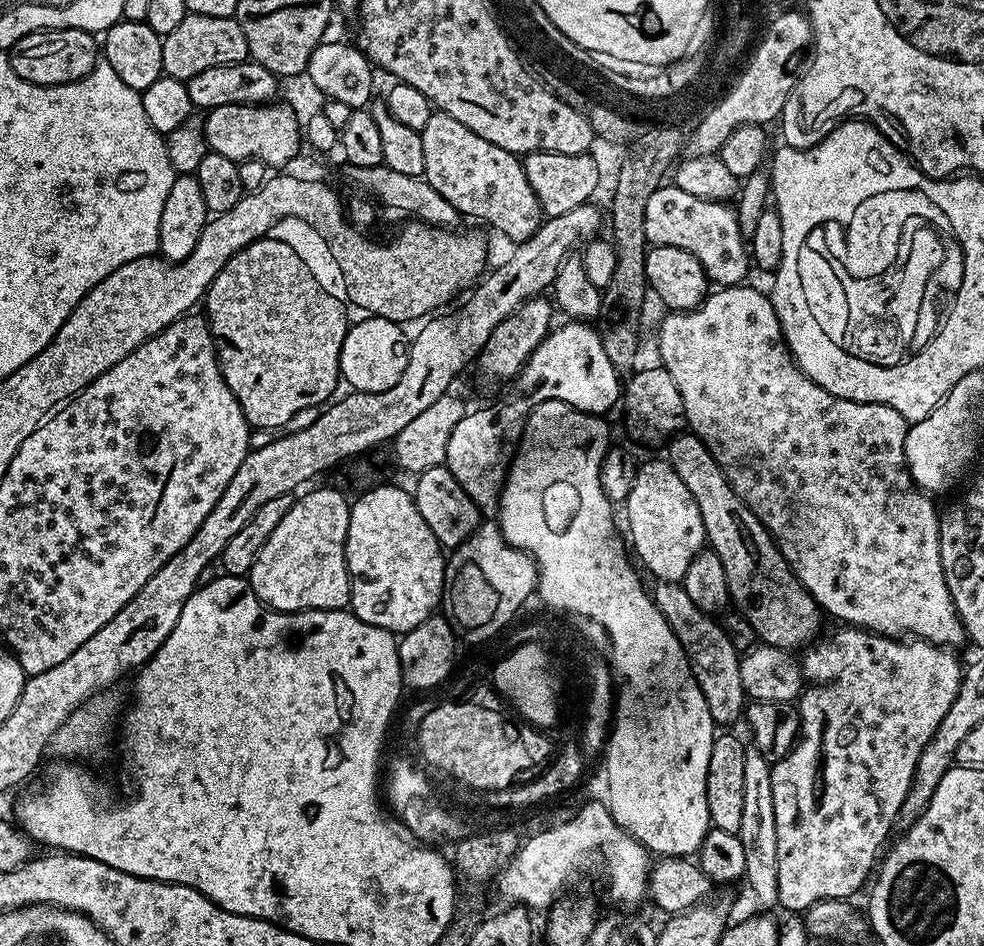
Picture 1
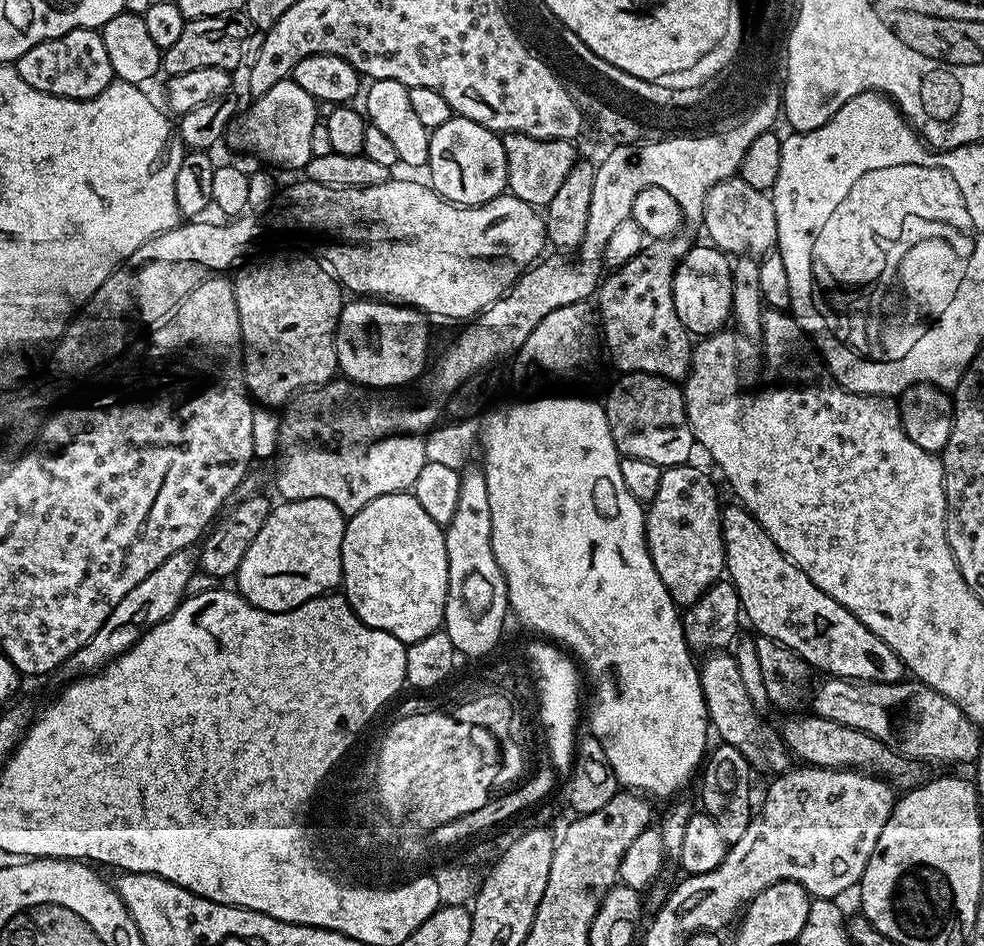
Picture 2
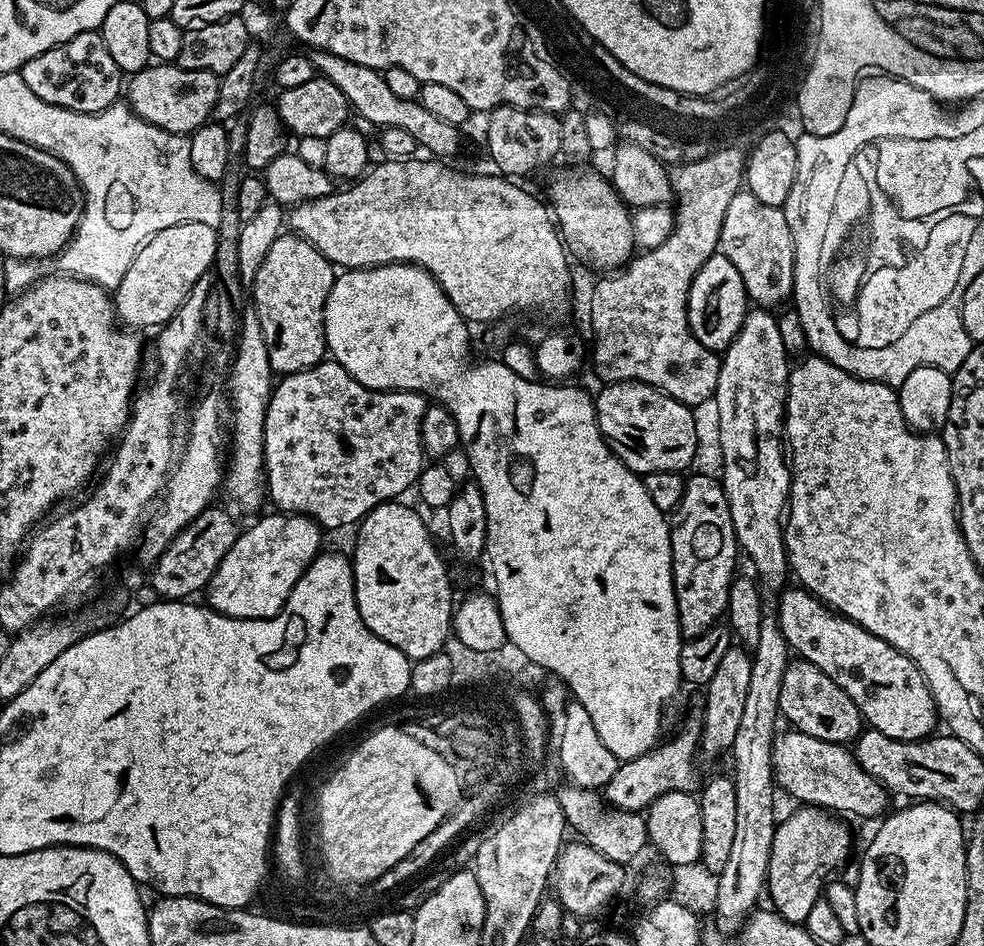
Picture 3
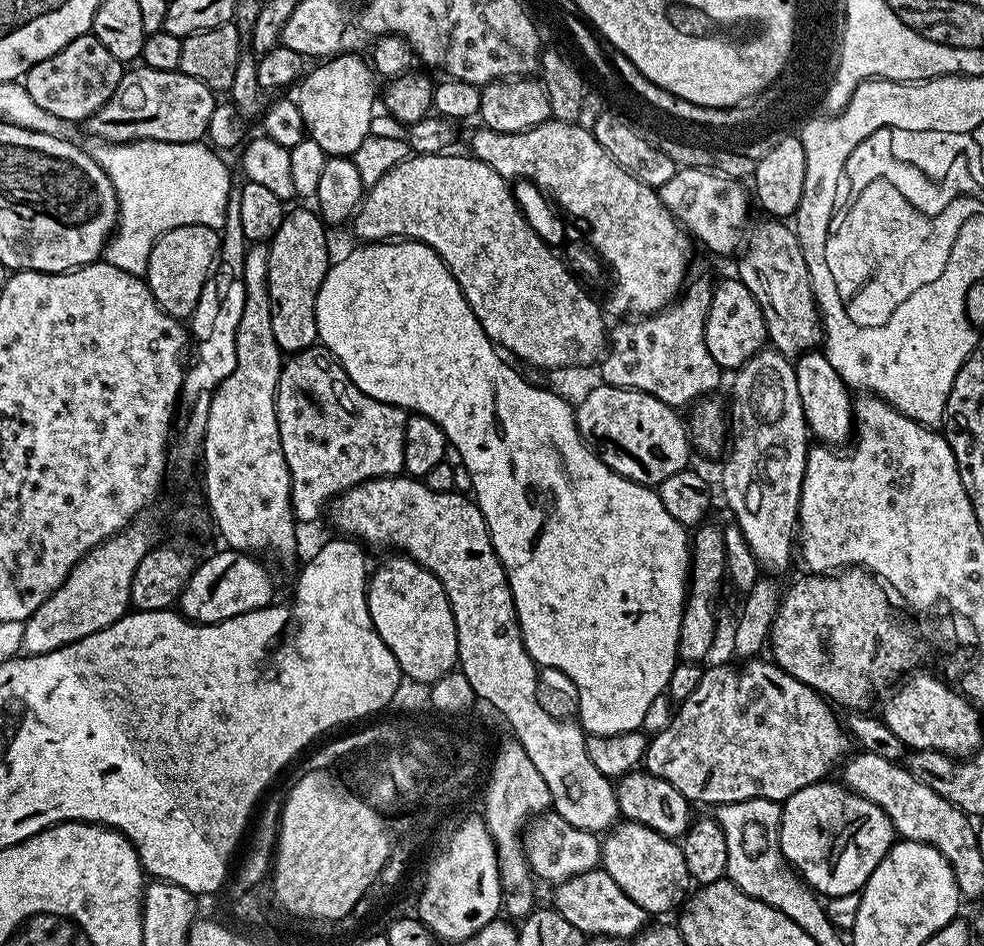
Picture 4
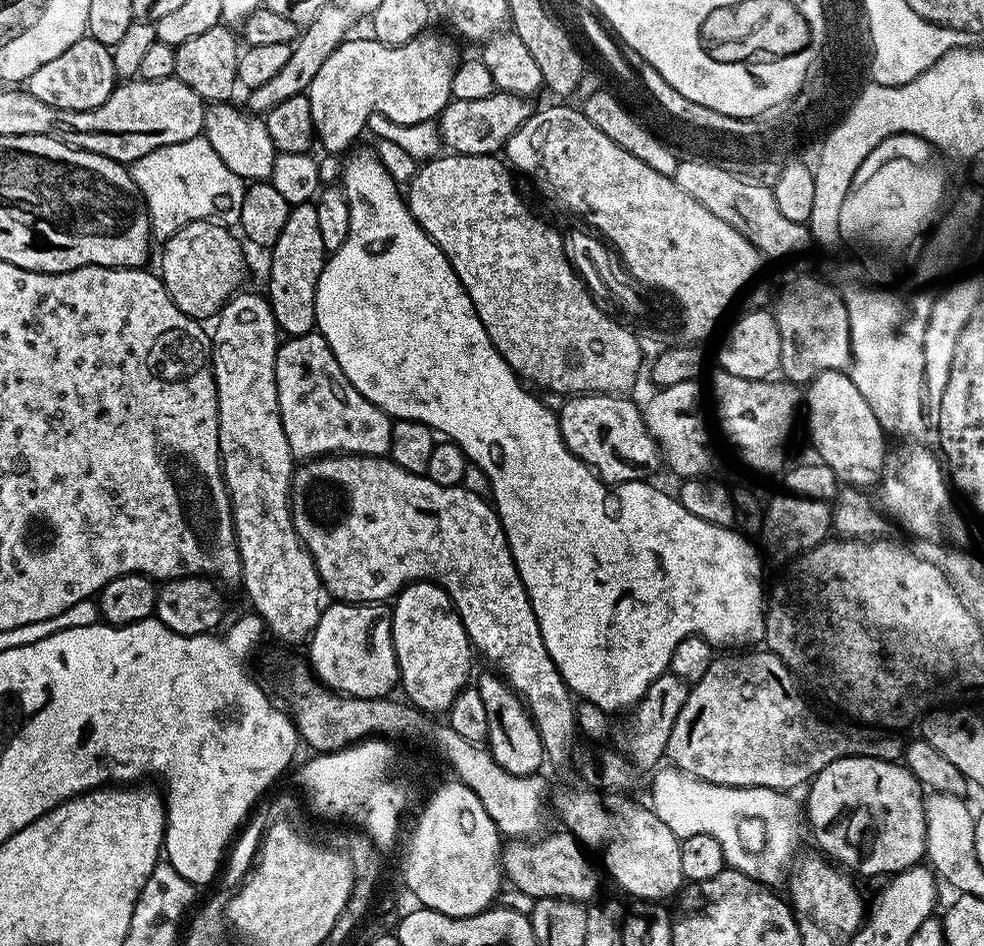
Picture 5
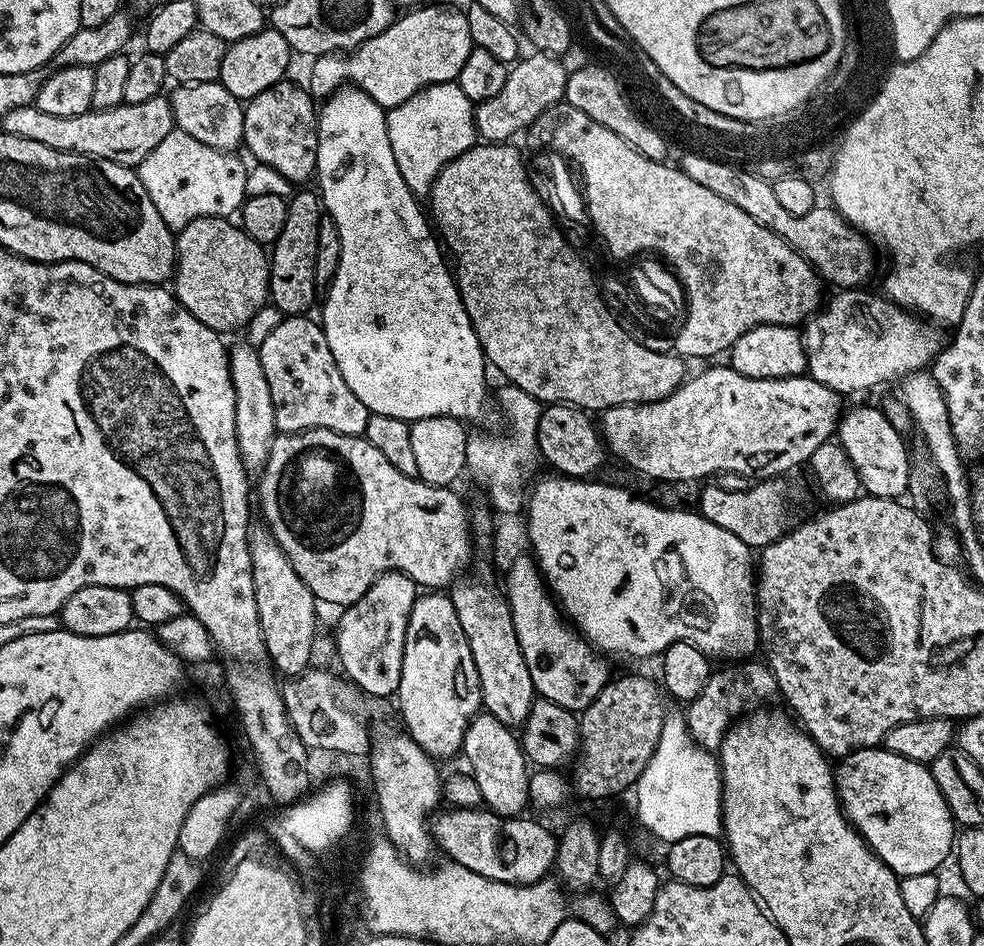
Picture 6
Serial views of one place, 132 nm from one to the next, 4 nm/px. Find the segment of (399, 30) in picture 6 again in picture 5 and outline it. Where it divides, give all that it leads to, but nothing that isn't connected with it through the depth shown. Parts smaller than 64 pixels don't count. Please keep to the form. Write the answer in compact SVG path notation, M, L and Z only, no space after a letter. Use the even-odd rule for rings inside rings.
M425 30L397 47L378 42L375 37L345 39L334 53L326 58L318 73L311 80L306 93L310 102L311 120L314 122L317 141L330 152L345 153L362 132L372 113L379 113L400 125L412 125L437 119L441 110L451 100L451 83L454 70L460 61L457 48L444 36Z

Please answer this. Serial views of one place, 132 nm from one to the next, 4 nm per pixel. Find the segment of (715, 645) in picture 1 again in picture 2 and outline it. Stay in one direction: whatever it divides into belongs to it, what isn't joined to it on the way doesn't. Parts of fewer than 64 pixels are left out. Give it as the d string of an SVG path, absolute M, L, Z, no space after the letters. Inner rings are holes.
M712 654L699 669L700 688L704 691L704 700L708 704L708 719L711 727L720 735L719 739L726 744L732 744L752 763L753 769L760 770L765 764L772 774L789 771L790 751L784 743L781 733L767 728L765 717L759 716L751 706L751 700L742 686L736 660L732 654Z

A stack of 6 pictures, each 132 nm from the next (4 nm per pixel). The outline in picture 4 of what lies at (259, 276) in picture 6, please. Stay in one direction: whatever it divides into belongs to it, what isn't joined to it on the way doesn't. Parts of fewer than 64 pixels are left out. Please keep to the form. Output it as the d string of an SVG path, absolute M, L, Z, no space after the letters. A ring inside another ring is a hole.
M201 224L178 226L159 236L156 245L150 250L146 283L164 312L177 318L191 317L194 306L198 306L202 286L206 286L206 278L216 262L221 239L221 233L217 229Z

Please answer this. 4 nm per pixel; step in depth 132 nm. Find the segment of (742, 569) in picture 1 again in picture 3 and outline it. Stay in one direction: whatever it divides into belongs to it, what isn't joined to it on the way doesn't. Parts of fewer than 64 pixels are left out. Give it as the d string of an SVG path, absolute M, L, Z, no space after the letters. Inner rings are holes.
M788 586L780 592L776 618L789 649L799 659L814 662L822 674L834 678L865 721L886 738L923 740L937 731L936 703L922 670L890 642L837 614L819 596L799 586Z

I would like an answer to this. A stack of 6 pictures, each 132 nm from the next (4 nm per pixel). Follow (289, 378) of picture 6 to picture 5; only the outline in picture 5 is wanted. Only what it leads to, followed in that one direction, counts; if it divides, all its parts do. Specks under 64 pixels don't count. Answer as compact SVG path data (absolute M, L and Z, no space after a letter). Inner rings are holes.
M319 331L289 336L277 347L276 389L282 430L286 430L286 442L290 442L293 457L306 461L333 454L388 456L393 417L374 406L374 402L370 402L348 381L346 374L342 374L342 366L338 366L338 358L334 358L326 338L320 335Z

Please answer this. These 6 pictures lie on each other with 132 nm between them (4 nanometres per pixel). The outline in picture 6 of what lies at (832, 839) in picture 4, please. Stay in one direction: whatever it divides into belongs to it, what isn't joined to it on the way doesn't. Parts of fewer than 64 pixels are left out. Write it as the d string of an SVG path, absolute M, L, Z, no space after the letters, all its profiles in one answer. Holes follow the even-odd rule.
M877 746L863 748L843 757L835 765L834 775L836 792L840 795L840 807L844 809L844 815L848 817L853 828L864 837L876 857L890 871L895 872L897 877L935 873L938 869L936 867L947 856L949 859L953 855L958 828L938 790L938 782L934 782L929 765L910 762L910 758L902 758L888 748Z

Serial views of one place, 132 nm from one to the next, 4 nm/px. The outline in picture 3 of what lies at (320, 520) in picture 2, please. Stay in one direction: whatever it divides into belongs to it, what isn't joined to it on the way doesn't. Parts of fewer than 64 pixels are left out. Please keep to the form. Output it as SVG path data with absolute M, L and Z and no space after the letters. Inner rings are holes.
M275 515L245 527L226 558L218 562L218 570L214 570L206 589L207 607L235 620L265 620L283 610L298 578L322 551L322 529L309 516Z

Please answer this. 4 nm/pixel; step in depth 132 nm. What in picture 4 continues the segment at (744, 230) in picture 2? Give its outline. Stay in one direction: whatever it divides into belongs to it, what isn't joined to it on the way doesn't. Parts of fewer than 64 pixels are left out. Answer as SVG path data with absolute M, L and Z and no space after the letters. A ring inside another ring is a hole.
M764 218L756 229L753 227L747 233L746 243L739 253L738 279L750 294L754 294L754 302L758 302L762 318L766 318L768 344L784 356L797 358L821 343L822 317L800 239L789 225L787 228L784 224L787 223L780 218Z

